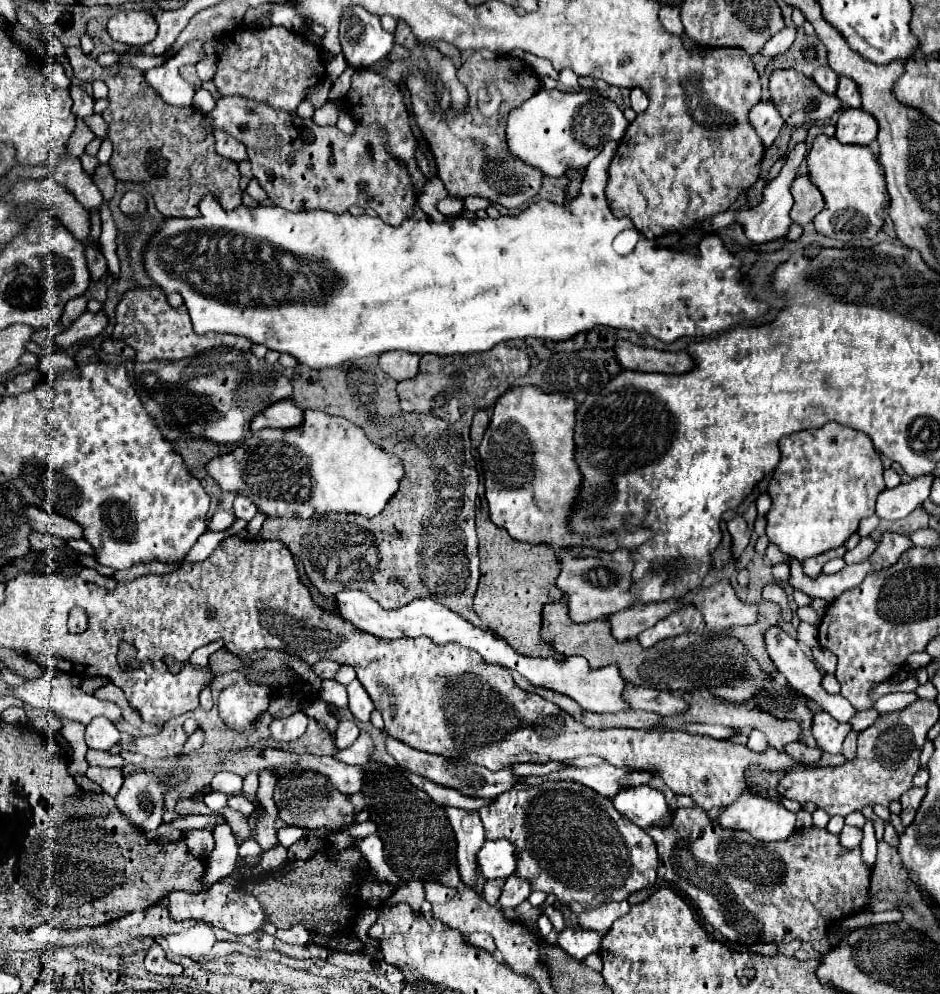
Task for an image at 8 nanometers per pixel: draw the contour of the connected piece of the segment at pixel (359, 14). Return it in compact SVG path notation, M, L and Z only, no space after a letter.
M351 7L341 23L341 51L353 69L371 67L387 59L393 51L393 35L381 29L379 17L367 15L361 7Z

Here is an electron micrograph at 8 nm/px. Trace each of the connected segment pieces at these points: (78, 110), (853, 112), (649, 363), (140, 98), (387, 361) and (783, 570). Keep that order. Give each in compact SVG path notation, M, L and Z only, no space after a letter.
M79 85L71 87L71 99L73 99L73 115L75 119L87 119L89 115L93 115L93 99L87 95L87 91Z
M845 109L837 119L835 137L841 143L869 145L877 137L877 121L863 109Z
M625 339L615 341L615 357L621 369L651 371L651 373L687 373L693 367L693 359L685 351L659 351L633 345Z
M67 47L67 59L71 61L73 75L77 79L101 79L109 87L109 107L103 111L103 119L109 123L107 139L113 143L113 155L109 161L109 169L117 181L133 181L147 187L147 191L155 197L155 205L163 217L189 217L197 215L197 201L213 193L219 197L219 203L225 209L235 209L241 205L241 189L239 189L239 171L237 163L231 159L223 159L215 153L213 133L205 133L201 129L203 113L193 107L173 107L167 105L155 89L151 89L143 73L137 69L117 71L115 67L101 67L91 57L83 55L81 47Z
M389 351L379 357L379 369L385 371L395 381L405 381L417 375L419 371L419 355L403 353L403 351Z
M785 563L775 565L775 567L773 567L773 577L775 577L775 583L785 585L785 583L789 581L789 577L791 577L791 573L789 573L789 565L785 565Z

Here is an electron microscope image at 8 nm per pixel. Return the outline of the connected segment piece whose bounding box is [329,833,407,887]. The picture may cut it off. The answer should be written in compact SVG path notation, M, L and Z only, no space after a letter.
M337 833L337 835L329 837L329 843L337 843L337 839L341 839L341 841L339 841L339 847L343 847L343 843L359 843L359 851L361 851L363 857L367 859L371 871L377 875L379 881L383 881L383 883L387 883L387 885L395 885L395 887L407 885L405 879L401 879L401 877L385 863L385 859L383 859L383 845L381 845L381 839L379 839L377 835L369 835L369 837L365 837L365 839L355 839L355 837L347 835L347 833L345 833L345 835L339 835L339 833Z

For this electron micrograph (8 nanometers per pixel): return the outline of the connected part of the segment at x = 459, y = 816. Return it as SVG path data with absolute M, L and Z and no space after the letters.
M445 805L443 807L447 813L447 821L453 827L455 833L455 841L457 841L457 867L461 873L461 879L467 885L475 883L477 871L475 871L475 851L479 851L479 847L485 841L485 831L479 819L477 811L463 811L459 807L451 807Z

